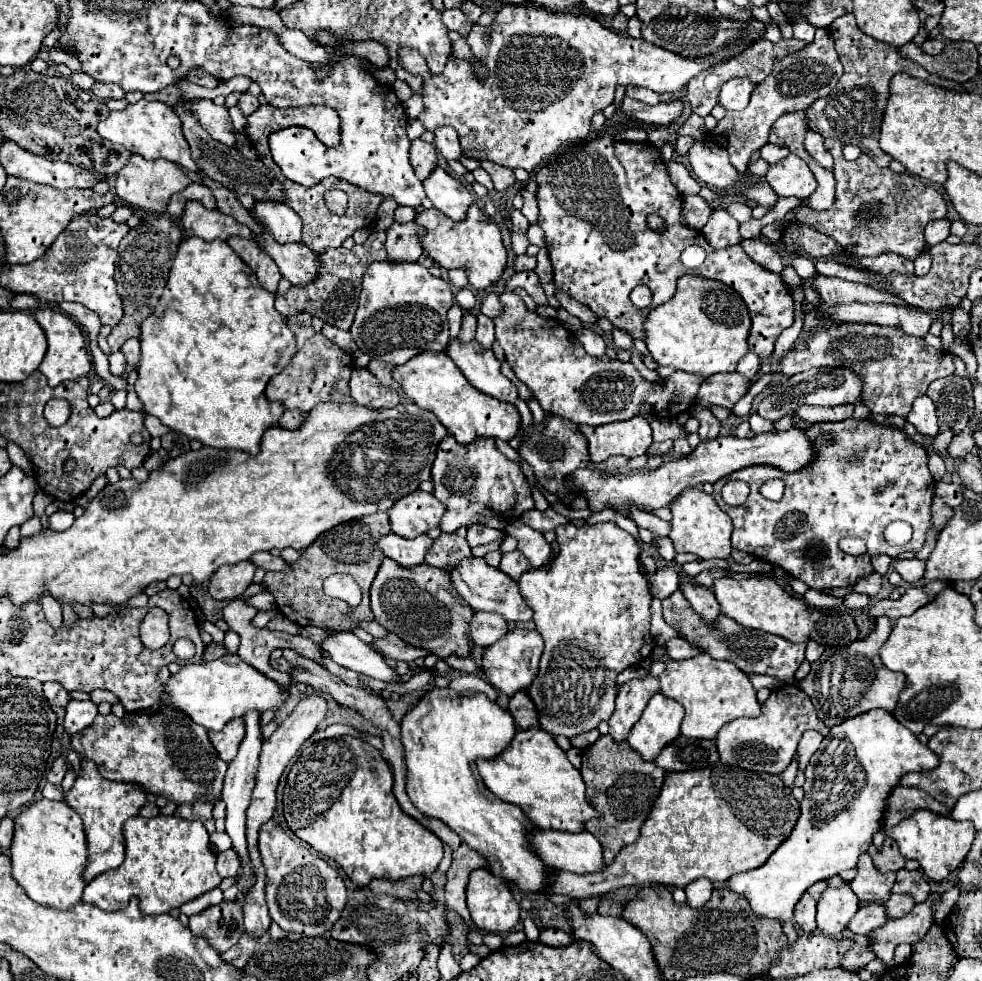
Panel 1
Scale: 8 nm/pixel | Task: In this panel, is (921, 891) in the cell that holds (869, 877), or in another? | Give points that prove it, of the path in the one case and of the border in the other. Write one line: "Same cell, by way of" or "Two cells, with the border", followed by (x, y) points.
Two cells, with the border (891, 894), (892, 887), (894, 886), (897, 877), (895, 872)

